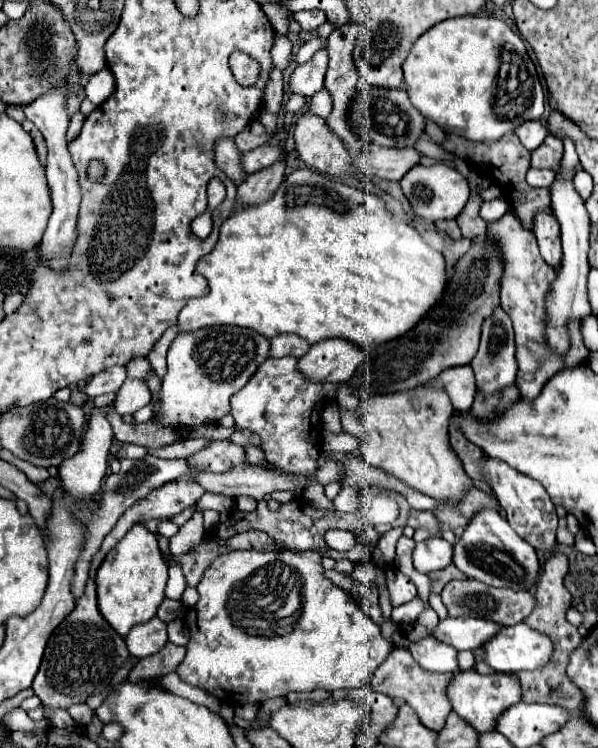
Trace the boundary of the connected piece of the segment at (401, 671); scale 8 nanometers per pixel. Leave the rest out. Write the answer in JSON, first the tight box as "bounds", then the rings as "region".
{"bounds":[371,648,453,732],"region":[[[393,648],[391,654],[387,656],[387,660],[375,670],[375,674],[371,678],[371,688],[387,694],[389,698],[403,698],[419,714],[419,720],[423,722],[423,726],[439,732],[445,726],[449,712],[453,710],[451,702],[447,698],[447,686],[449,686],[451,678],[453,678],[453,674],[427,674],[425,670],[419,670],[419,666],[415,666],[415,660],[411,658],[409,650]]]}

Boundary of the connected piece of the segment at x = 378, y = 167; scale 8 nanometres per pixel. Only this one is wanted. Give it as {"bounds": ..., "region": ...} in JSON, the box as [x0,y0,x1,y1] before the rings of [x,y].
{"bounds":[353,144,421,180],"region":[[[371,144],[367,154],[359,154],[353,158],[353,164],[359,172],[365,172],[369,166],[377,172],[379,178],[401,180],[413,166],[421,164],[421,154],[415,148],[395,150]]]}

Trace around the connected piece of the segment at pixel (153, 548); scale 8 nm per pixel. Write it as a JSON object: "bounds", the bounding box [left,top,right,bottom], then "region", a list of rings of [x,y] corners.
{"bounds":[97,524,167,636],"region":[[[143,524],[131,526],[131,530],[107,552],[105,560],[97,568],[97,608],[101,616],[111,624],[119,636],[127,636],[137,624],[149,622],[159,604],[165,598],[167,564],[157,546],[157,536],[151,534]]]}

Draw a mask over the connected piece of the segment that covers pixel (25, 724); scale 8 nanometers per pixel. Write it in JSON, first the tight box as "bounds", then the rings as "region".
{"bounds":[3,708,47,732],"region":[[[15,708],[11,712],[7,712],[3,716],[3,724],[9,728],[9,730],[23,730],[23,732],[35,732],[35,730],[47,730],[47,720],[39,720],[39,722],[33,722],[27,712],[23,712],[21,708]]]}

